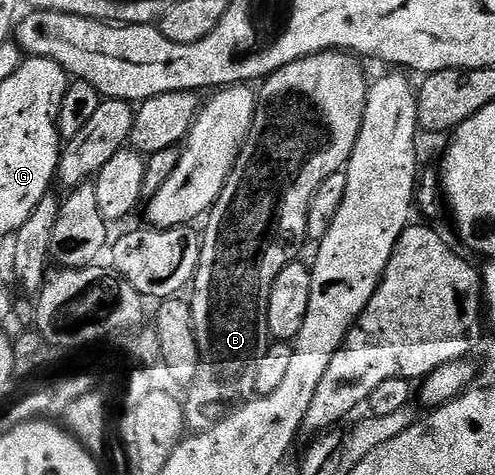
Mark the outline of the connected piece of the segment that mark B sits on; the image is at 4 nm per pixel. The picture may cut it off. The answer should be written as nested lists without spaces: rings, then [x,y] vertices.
[[[322,51],[316,55],[310,55],[304,59],[293,61],[262,80],[258,88],[255,101],[255,116],[243,142],[243,148],[239,156],[235,158],[235,165],[231,169],[231,176],[227,178],[227,184],[221,189],[217,201],[206,216],[207,228],[202,228],[201,242],[199,244],[199,264],[195,270],[195,278],[189,288],[189,302],[191,305],[191,332],[195,335],[197,349],[199,350],[199,368],[195,374],[195,380],[186,388],[187,395],[183,399],[183,412],[187,418],[187,427],[192,432],[208,431],[214,423],[226,419],[236,407],[256,398],[255,386],[257,385],[257,364],[260,363],[263,352],[269,343],[267,333],[267,306],[269,305],[269,293],[273,287],[273,281],[277,281],[277,273],[285,269],[290,263],[300,258],[299,250],[303,243],[308,242],[307,218],[309,217],[309,205],[317,193],[317,189],[333,173],[344,170],[347,162],[351,160],[353,149],[357,145],[357,137],[361,133],[361,125],[367,108],[367,88],[369,79],[363,76],[363,67],[356,56],[346,51]]]

